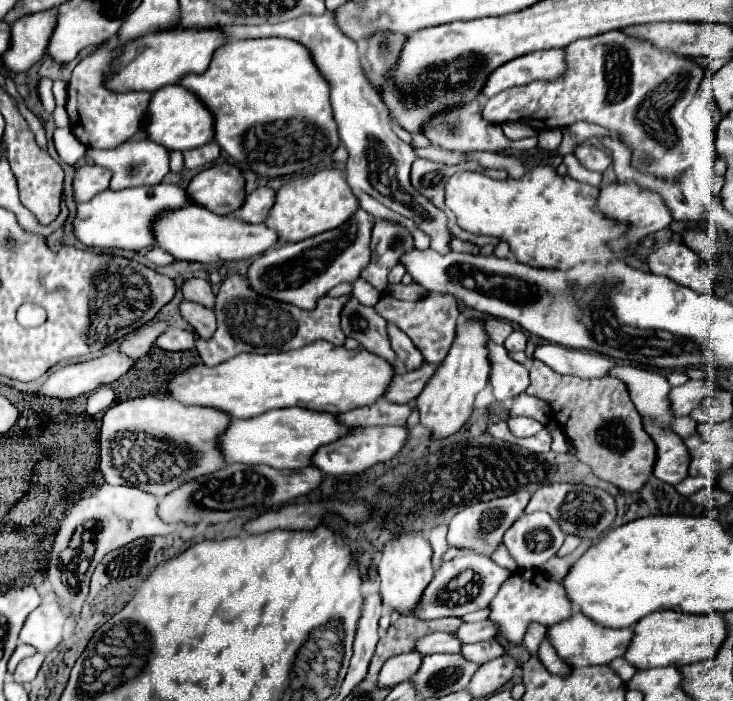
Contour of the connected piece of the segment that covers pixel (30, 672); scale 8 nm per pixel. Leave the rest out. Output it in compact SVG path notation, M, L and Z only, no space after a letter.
M35 652L33 656L23 659L18 664L13 674L13 678L23 682L23 684L35 680L35 676L37 676L37 672L39 672L43 660L45 660L45 654L41 654L41 652Z

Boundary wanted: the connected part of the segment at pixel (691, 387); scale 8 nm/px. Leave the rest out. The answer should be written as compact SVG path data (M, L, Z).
M687 380L685 384L671 390L669 400L673 404L675 416L689 416L713 390L709 380Z

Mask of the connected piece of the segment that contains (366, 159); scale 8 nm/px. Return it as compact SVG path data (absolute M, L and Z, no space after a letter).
M301 16L297 20L287 20L281 24L259 24L259 26L207 26L207 28L191 28L191 30L217 30L227 40L237 38L267 38L267 36L281 36L295 40L309 48L309 54L319 68L321 76L329 82L331 88L331 108L333 118L337 122L337 134L341 144L347 148L349 158L345 164L345 178L351 190L363 190L375 200L379 200L389 210L411 218L423 234L431 238L431 248L439 254L451 252L451 230L447 228L447 216L435 208L429 200L425 200L409 180L409 170L413 160L417 158L413 148L399 140L399 136L393 132L389 116L385 112L385 104L381 104L381 98L377 90L371 84L371 78L367 74L363 56L353 40L343 36L333 24L333 16Z

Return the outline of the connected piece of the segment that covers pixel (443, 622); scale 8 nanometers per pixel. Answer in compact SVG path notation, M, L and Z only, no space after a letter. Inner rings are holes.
M399 616L391 622L385 638L379 640L375 656L369 664L369 678L375 678L383 662L397 654L407 654L413 650L417 638L433 632L455 632L461 626L459 618L439 618L439 620L421 620L415 616Z

